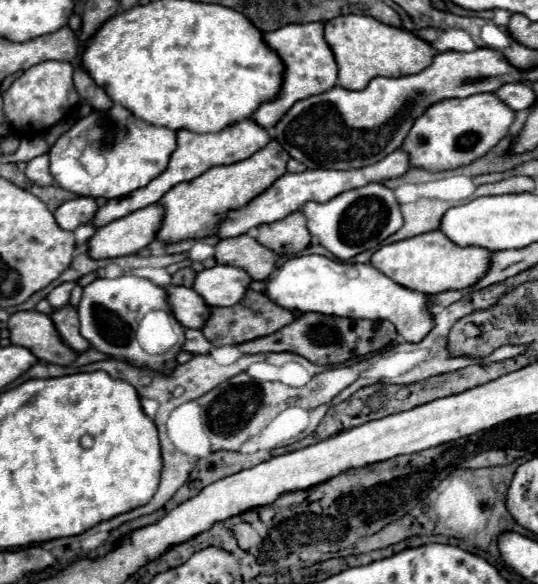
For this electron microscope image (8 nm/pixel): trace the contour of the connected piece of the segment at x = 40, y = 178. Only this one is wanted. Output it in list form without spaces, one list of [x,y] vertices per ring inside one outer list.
[[[40,155],[40,157],[34,157],[32,161],[28,161],[26,177],[36,185],[52,185],[54,179],[48,169],[48,155]]]

